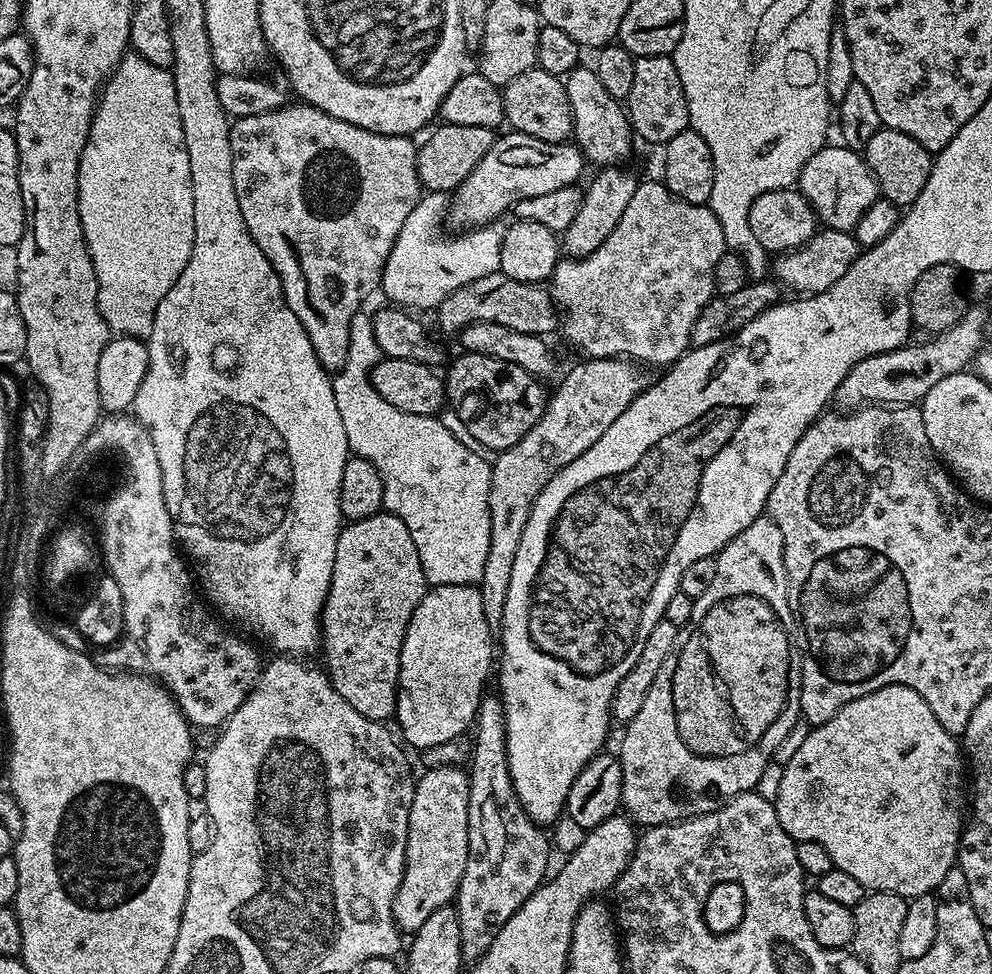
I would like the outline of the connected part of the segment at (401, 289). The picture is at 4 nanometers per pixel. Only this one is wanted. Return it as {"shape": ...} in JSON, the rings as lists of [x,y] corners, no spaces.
{"shape":[[[428,192],[421,195],[420,201],[414,206],[414,210],[410,214],[410,218],[406,218],[406,222],[402,226],[402,230],[398,234],[398,238],[394,242],[394,246],[390,250],[390,258],[386,258],[386,266],[384,267],[384,273],[380,275],[380,288],[382,292],[385,292],[389,296],[391,303],[396,306],[403,306],[408,310],[416,310],[414,308],[429,308],[429,310],[435,310],[440,307],[440,303],[444,301],[447,296],[454,294],[454,290],[458,290],[462,286],[466,286],[466,282],[475,282],[478,278],[486,278],[486,274],[494,274],[500,271],[500,239],[504,236],[504,228],[499,223],[493,222],[486,224],[478,228],[471,230],[461,231],[460,236],[440,236],[440,220],[442,224],[442,217],[446,212],[446,196],[442,192]]]}

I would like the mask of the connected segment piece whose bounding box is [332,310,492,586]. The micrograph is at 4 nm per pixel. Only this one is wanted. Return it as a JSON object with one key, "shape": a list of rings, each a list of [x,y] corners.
{"shape":[[[361,310],[354,314],[350,326],[350,346],[344,367],[332,376],[334,402],[338,402],[338,415],[346,430],[349,453],[371,460],[378,470],[384,487],[383,511],[402,518],[414,546],[418,550],[418,562],[422,562],[422,574],[429,585],[471,584],[479,585],[482,566],[486,566],[486,554],[490,550],[490,486],[492,466],[489,461],[478,458],[446,430],[436,416],[406,414],[398,406],[390,406],[372,385],[372,367],[382,359],[375,337],[373,317]]]}

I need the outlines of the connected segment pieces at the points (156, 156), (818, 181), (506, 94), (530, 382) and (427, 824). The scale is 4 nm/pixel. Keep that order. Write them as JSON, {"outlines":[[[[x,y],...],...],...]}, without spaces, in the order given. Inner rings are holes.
{"outlines":[[[[128,54],[117,64],[112,75],[108,77],[99,93],[96,113],[92,116],[88,141],[80,155],[78,210],[82,218],[82,230],[86,238],[88,253],[94,262],[94,274],[98,282],[98,298],[96,299],[98,310],[106,322],[109,333],[115,334],[117,337],[147,338],[152,333],[154,314],[158,310],[158,302],[162,302],[162,298],[166,298],[166,290],[170,290],[174,286],[174,282],[178,282],[180,270],[186,266],[189,256],[192,255],[196,232],[196,227],[190,223],[190,217],[194,214],[194,202],[190,181],[189,155],[186,154],[184,149],[181,112],[176,101],[176,91],[172,85],[172,74],[169,69],[154,66],[150,62],[146,62],[141,56]]],[[[825,146],[818,150],[818,154],[814,154],[806,166],[802,166],[798,190],[815,210],[817,221],[824,228],[843,232],[852,232],[862,214],[866,214],[866,210],[870,210],[870,206],[878,199],[876,179],[868,169],[867,159],[857,149],[843,146]]],[[[537,66],[526,70],[526,74],[518,74],[518,78],[503,85],[502,95],[504,118],[511,131],[530,134],[530,138],[538,138],[542,142],[551,144],[565,143],[573,135],[570,98],[566,98],[566,90],[561,77],[550,74]]],[[[464,352],[456,361],[449,363],[446,370],[444,390],[446,400],[466,422],[470,434],[490,446],[497,454],[514,446],[542,418],[548,404],[549,393],[537,377],[532,376],[522,366],[486,354]]],[[[457,765],[429,767],[422,778],[417,779],[414,798],[411,800],[410,818],[407,820],[407,846],[402,882],[398,894],[394,894],[392,917],[404,934],[415,934],[434,914],[434,910],[449,907],[455,901],[469,858],[469,782],[465,769]]]]}

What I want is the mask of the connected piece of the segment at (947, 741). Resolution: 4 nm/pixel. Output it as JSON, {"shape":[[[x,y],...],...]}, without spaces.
{"shape":[[[897,684],[874,690],[862,698],[854,698],[854,702],[842,706],[838,714],[834,714],[834,718],[830,718],[825,724],[815,725],[811,731],[797,746],[796,753],[789,758],[788,764],[783,765],[782,786],[778,786],[774,801],[778,822],[782,822],[782,830],[786,830],[786,834],[790,834],[797,842],[818,842],[818,846],[823,846],[826,854],[830,854],[833,868],[846,870],[846,874],[858,878],[858,882],[862,882],[868,892],[889,892],[905,898],[935,893],[942,878],[946,878],[948,871],[957,863],[960,833],[966,823],[966,760],[957,737],[942,730],[942,722],[934,718],[934,710],[926,706],[926,702],[917,692]]]}

